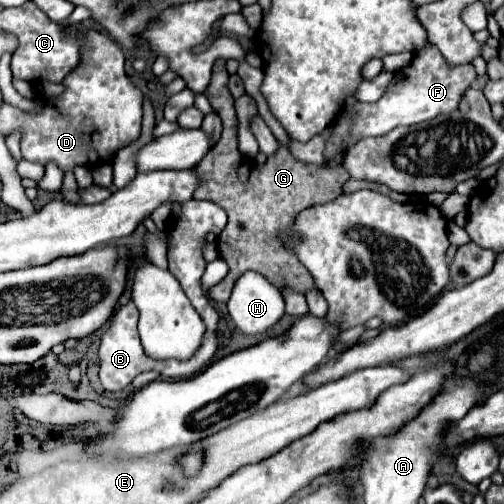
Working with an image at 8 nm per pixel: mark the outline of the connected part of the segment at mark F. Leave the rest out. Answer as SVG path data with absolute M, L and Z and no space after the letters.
M426 43L426 49L422 49L420 55L416 55L406 69L400 69L394 73L394 79L390 83L390 89L382 95L376 103L356 103L352 119L352 133L346 141L346 147L354 145L360 137L374 137L374 135L386 135L392 129L400 125L416 125L422 121L430 121L438 115L448 115L454 109L458 109L458 101L476 79L475 68L468 65L448 67L438 49L434 45Z

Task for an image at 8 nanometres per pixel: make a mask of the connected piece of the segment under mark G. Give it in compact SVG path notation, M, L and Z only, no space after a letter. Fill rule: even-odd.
M218 59L214 63L212 79L204 95L208 97L214 111L220 115L224 123L224 131L222 131L222 139L194 167L200 179L200 185L194 191L194 199L214 201L218 207L222 207L228 213L228 223L224 231L220 233L216 247L218 247L220 257L228 263L230 271L218 285L210 289L210 299L226 303L230 299L232 285L244 271L256 271L264 275L278 289L290 287L298 293L306 293L308 289L314 287L310 273L298 263L298 259L292 253L286 253L284 245L274 237L274 231L286 229L288 225L292 225L294 217L302 209L328 203L336 199L340 193L354 193L360 189L372 189L372 191L377 189L384 193L384 189L378 183L350 179L350 175L346 173L342 165L330 167L330 165L310 165L310 163L298 161L282 145L278 153L274 153L274 157L268 157L264 165L252 163L248 169L248 159L242 157L236 147L236 113L234 113L234 97L230 95L228 88L229 77L226 60ZM240 229L252 231L252 233L242 233Z

